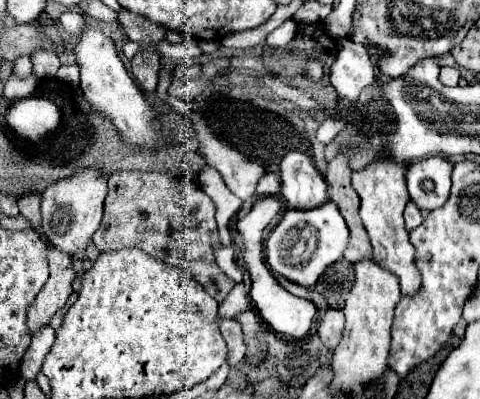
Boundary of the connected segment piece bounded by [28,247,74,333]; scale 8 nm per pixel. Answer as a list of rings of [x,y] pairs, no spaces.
[[[48,247],[48,265],[50,277],[42,287],[40,295],[36,295],[34,303],[28,309],[28,331],[36,333],[48,325],[50,317],[64,307],[72,293],[72,257],[58,253],[58,249]]]

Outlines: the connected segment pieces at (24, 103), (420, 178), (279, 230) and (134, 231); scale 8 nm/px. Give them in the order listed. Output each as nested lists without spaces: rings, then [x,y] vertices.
[[[28,97],[14,103],[14,115],[6,115],[6,123],[16,137],[36,143],[60,125],[60,111],[48,99]]]
[[[428,157],[406,167],[406,187],[410,201],[420,211],[434,211],[442,207],[450,195],[452,163],[446,157]]]
[[[328,201],[308,211],[288,209],[282,215],[280,223],[274,227],[274,231],[270,233],[264,247],[264,255],[272,273],[282,275],[302,287],[314,287],[324,269],[342,257],[346,243],[348,243],[346,221],[340,215],[336,203]]]
[[[120,171],[108,177],[104,217],[92,241],[98,251],[138,247],[154,259],[182,269],[208,293],[230,293],[236,283],[220,273],[220,267],[212,257],[214,245],[220,243],[214,211],[216,207],[212,199],[202,189],[188,187],[182,191],[176,177],[164,173]]]

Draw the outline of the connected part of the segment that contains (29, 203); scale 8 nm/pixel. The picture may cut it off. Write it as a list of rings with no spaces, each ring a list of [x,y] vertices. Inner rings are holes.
[[[30,193],[18,199],[20,213],[32,223],[34,231],[40,231],[40,193]]]

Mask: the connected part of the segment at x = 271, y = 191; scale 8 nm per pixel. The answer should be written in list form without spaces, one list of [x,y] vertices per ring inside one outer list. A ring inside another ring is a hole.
[[[266,173],[262,179],[260,179],[260,183],[258,183],[258,189],[256,189],[256,193],[258,195],[280,195],[280,175],[276,175],[276,173]]]

